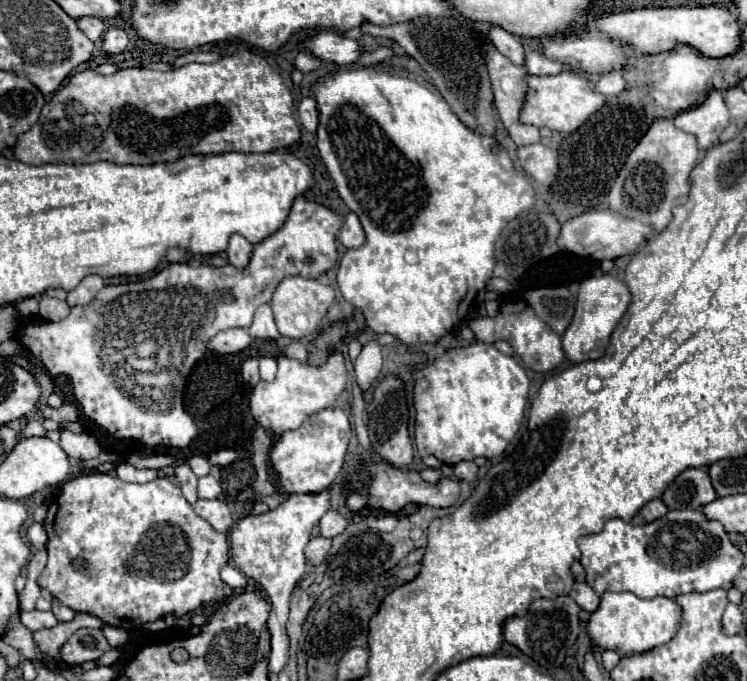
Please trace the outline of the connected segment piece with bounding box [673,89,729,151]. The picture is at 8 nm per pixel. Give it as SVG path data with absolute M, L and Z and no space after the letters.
M713 91L707 95L707 99L701 105L695 105L691 109L681 111L673 123L687 131L693 133L699 141L699 149L709 149L719 143L719 135L723 129L729 125L729 109L725 105L723 91Z

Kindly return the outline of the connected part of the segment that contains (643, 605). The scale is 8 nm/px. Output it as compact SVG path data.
M603 593L599 609L591 615L587 631L601 649L617 651L619 655L643 653L671 641L681 627L681 609L671 597L641 599L635 593Z

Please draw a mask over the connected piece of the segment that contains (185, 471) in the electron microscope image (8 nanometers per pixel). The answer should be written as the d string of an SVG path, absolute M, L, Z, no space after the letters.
M187 465L175 467L175 479L183 491L183 497L193 505L197 501L197 477Z

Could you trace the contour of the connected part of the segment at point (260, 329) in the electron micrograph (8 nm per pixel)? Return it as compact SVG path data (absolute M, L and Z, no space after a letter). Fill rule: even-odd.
M261 305L255 313L255 319L249 327L249 335L253 339L279 339L279 331L275 327L275 321L273 321L273 313L271 313L271 307L269 305Z

